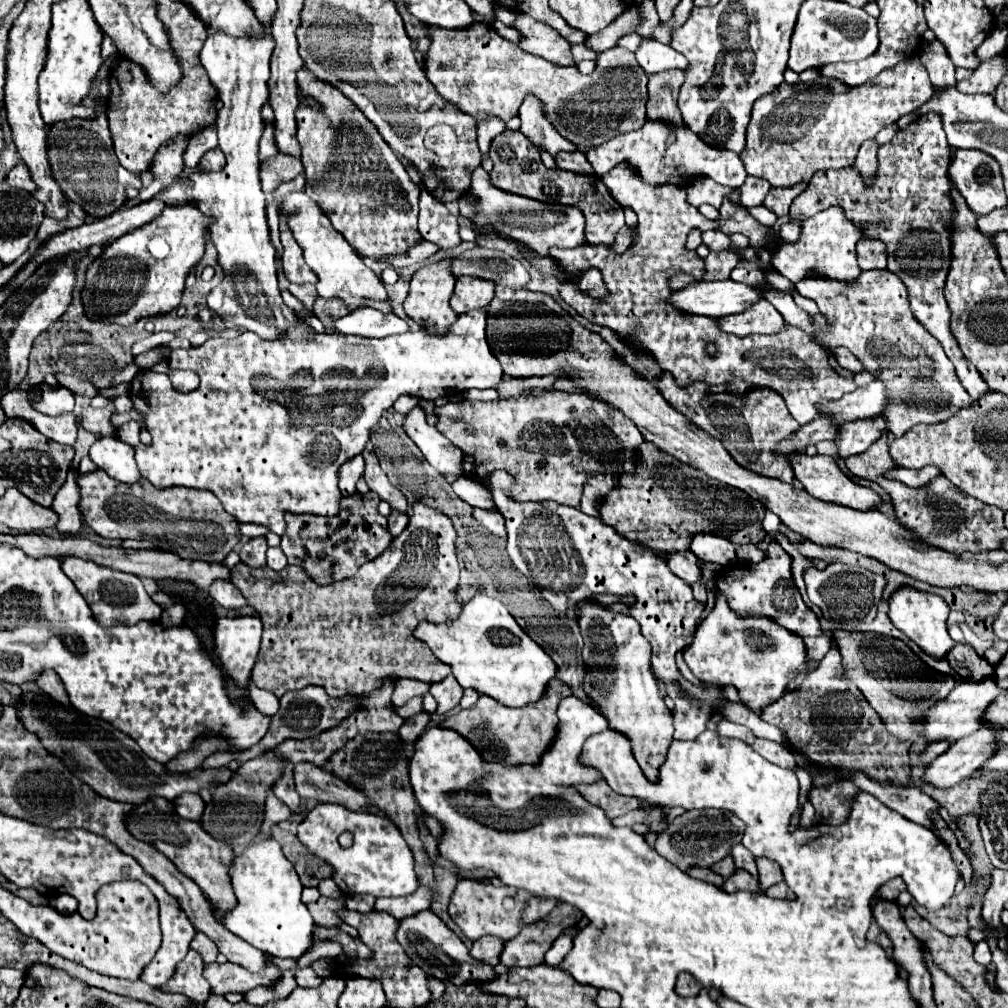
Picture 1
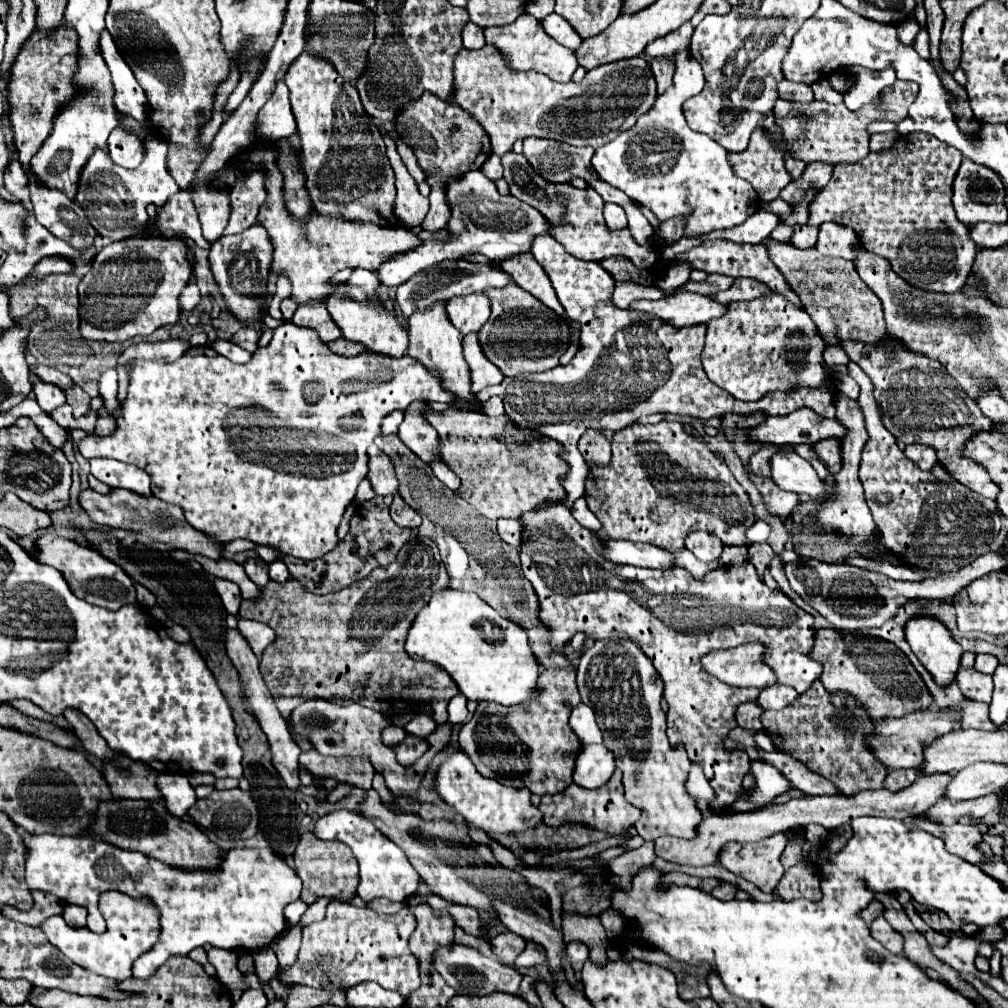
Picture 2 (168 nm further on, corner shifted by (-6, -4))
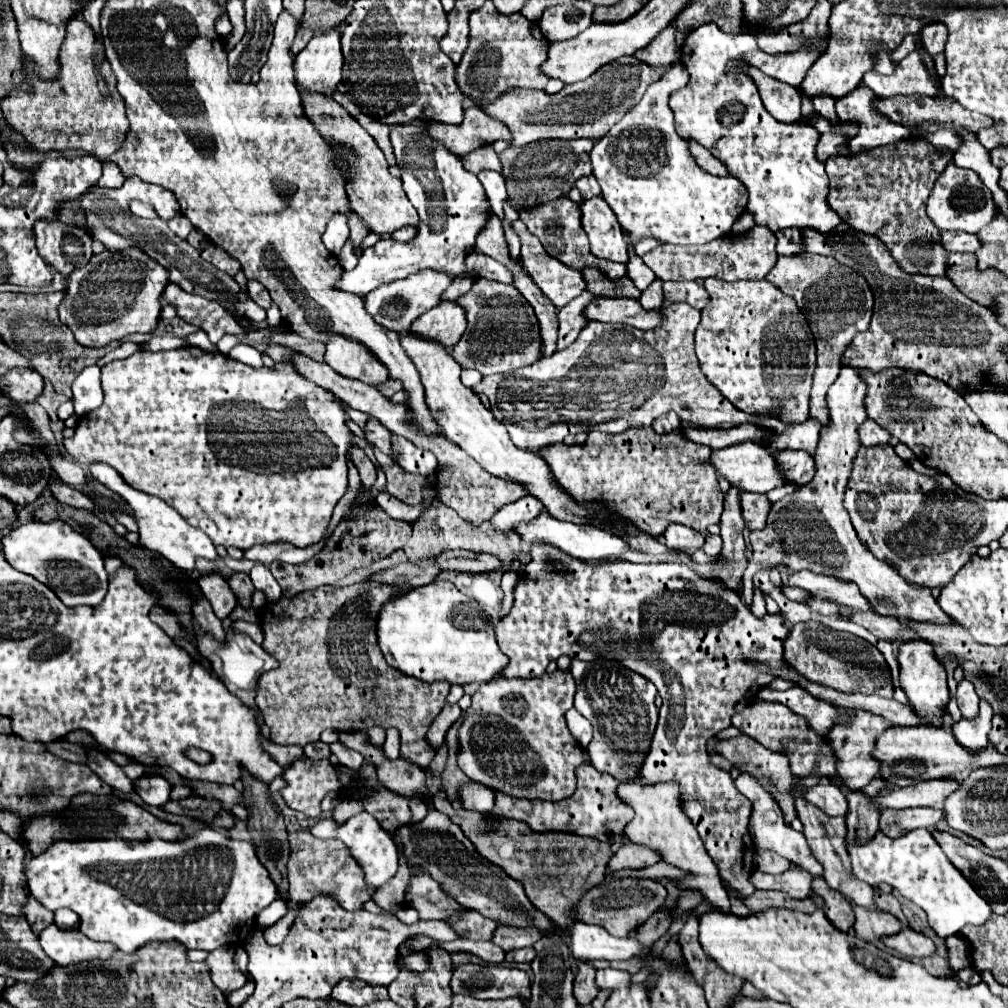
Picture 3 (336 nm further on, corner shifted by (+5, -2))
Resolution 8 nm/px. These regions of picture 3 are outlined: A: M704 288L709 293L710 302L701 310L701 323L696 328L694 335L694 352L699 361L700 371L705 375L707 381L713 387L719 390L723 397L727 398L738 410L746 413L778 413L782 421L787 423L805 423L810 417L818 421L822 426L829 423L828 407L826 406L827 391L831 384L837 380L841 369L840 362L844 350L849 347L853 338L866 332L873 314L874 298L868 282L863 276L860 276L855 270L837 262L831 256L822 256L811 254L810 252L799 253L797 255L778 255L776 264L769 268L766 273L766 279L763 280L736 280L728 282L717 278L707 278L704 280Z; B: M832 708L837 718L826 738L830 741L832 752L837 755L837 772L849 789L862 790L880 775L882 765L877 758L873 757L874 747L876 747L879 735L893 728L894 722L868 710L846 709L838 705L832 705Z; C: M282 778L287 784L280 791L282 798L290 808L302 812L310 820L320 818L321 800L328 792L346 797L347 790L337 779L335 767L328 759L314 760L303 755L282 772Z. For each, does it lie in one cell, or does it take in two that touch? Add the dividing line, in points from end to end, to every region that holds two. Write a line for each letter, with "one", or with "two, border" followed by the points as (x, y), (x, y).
A: two, border (765, 279), (796, 303), (814, 337), (815, 368), (809, 391), (810, 416)
B: one
C: one

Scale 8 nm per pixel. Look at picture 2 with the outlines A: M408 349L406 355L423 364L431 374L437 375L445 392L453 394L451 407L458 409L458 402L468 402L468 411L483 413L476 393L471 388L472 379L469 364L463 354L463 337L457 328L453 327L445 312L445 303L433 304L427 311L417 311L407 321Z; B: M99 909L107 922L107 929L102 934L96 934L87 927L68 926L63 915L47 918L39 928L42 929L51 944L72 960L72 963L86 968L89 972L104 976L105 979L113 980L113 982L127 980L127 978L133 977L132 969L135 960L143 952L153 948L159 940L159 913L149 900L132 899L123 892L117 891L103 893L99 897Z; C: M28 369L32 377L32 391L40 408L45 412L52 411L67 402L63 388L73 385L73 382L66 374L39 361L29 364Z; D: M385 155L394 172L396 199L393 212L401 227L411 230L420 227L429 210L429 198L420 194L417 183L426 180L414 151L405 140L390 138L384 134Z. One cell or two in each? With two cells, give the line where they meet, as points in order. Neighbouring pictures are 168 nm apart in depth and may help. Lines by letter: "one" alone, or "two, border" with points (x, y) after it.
A: one
B: one
C: two, border (32, 378), (54, 383), (62, 389)
D: two, border (396, 141), (396, 151), (402, 163), (417, 182)

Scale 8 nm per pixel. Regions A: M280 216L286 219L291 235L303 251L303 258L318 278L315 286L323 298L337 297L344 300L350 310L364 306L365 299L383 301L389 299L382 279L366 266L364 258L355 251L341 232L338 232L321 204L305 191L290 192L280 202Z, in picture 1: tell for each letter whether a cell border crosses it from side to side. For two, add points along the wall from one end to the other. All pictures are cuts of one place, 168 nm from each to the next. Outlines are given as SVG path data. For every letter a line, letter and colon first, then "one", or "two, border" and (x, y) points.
A: one

